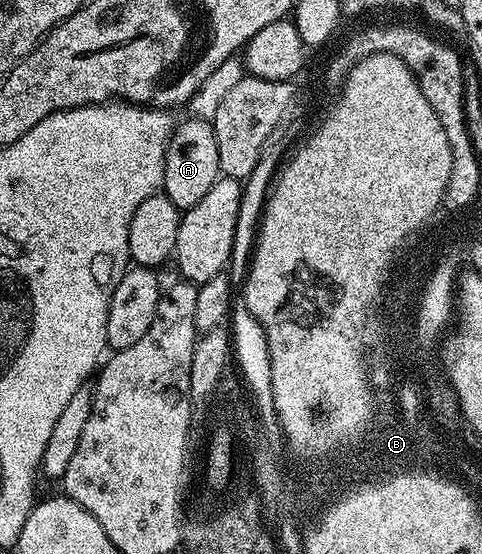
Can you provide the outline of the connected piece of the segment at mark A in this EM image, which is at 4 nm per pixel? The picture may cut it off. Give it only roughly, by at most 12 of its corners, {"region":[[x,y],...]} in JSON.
{"region":[[207,118],[178,121],[161,192],[197,206],[221,175]]}

